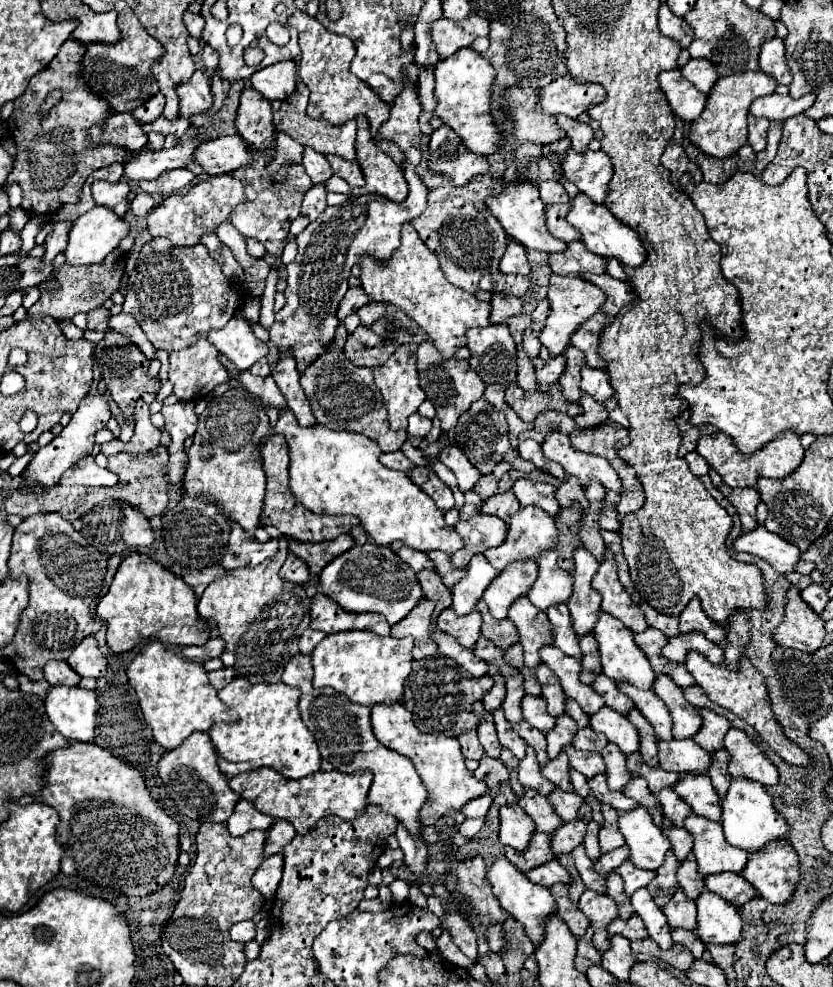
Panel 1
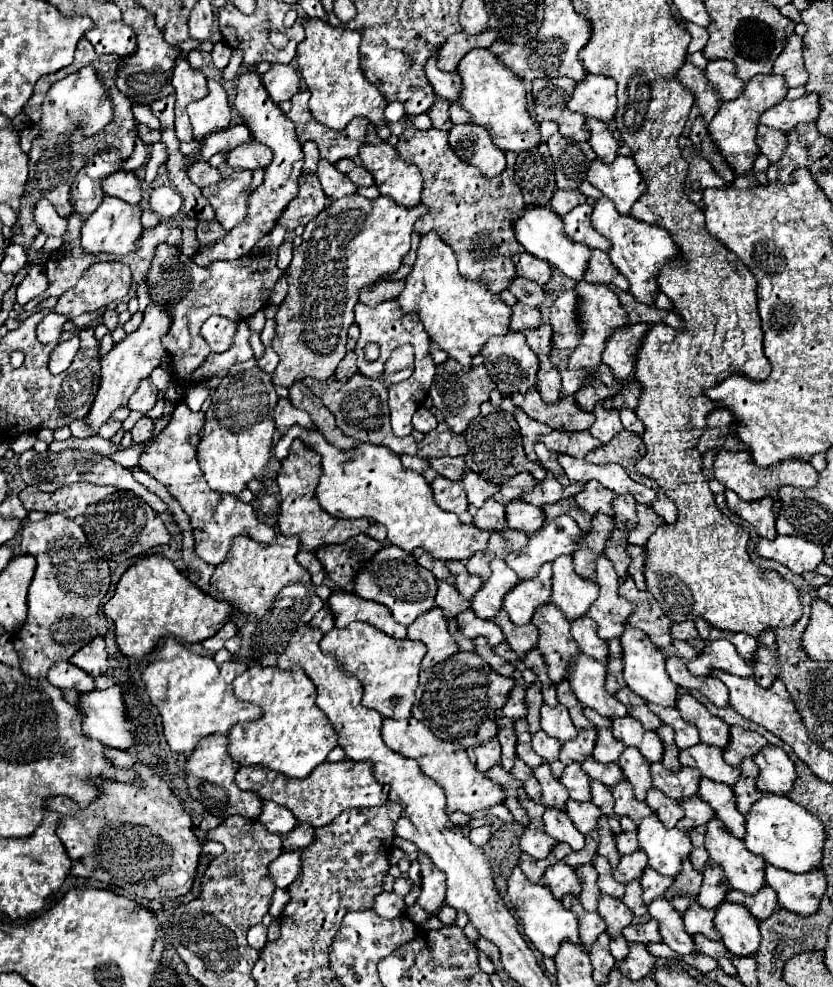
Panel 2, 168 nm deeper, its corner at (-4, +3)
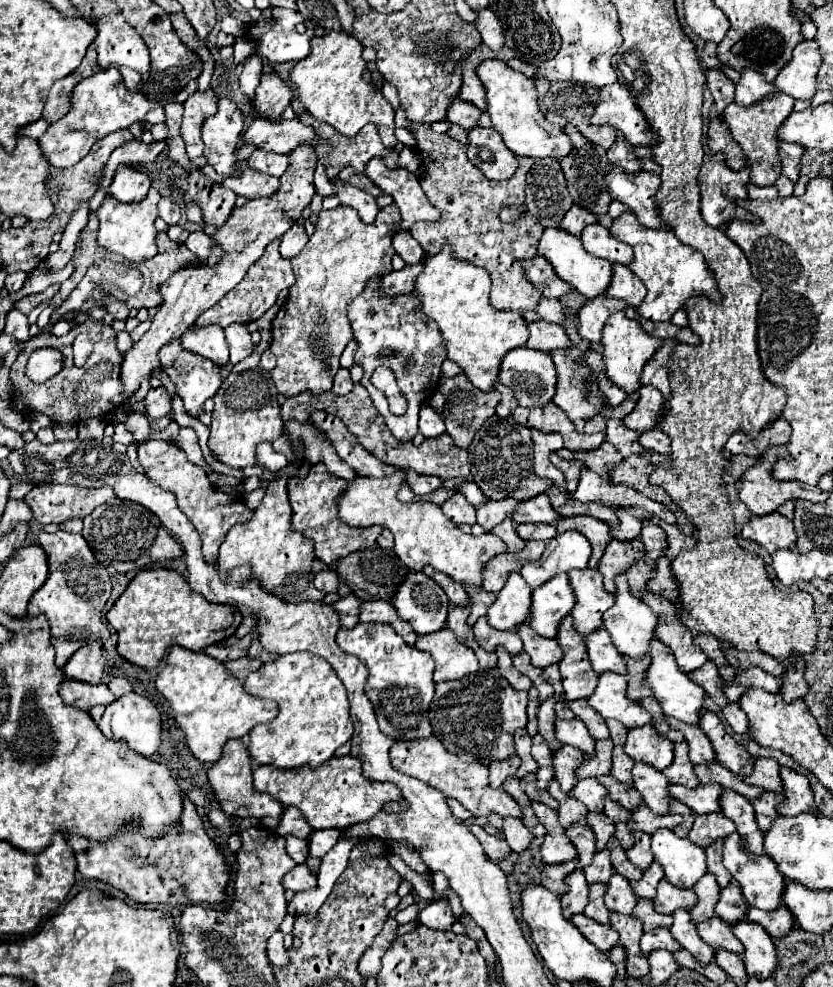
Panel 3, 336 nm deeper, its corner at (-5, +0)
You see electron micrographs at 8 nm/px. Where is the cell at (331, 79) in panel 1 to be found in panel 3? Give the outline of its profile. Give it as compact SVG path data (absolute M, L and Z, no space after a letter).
M329 31L323 37L311 39L311 53L303 61L299 61L289 79L293 81L299 101L303 107L317 119L331 125L345 137L355 137L363 125L375 123L379 127L379 135L385 147L395 147L395 123L393 123L393 107L387 99L383 99L381 91L375 91L371 83L363 81L363 71L367 63L361 57L363 45L347 35L345 31Z

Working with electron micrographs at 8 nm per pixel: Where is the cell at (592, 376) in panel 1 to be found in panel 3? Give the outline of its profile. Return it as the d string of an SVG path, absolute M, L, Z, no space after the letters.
M651 385L641 387L641 399L633 413L629 413L623 423L635 431L651 431L661 423L661 415L665 415L665 397Z

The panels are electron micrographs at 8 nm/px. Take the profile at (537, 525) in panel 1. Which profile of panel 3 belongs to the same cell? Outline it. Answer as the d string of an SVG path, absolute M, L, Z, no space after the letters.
M565 531L547 542L543 557L537 563L527 563L519 573L531 589L537 589L559 573L585 569L589 557L591 543L577 531Z

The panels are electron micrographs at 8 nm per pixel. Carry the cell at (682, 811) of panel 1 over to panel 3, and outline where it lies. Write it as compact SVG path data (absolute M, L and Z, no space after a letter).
M713 813L713 815L697 815L693 829L689 831L689 839L699 845L699 847L709 847L717 839L725 839L731 833L735 833L735 823L727 819L723 813Z

